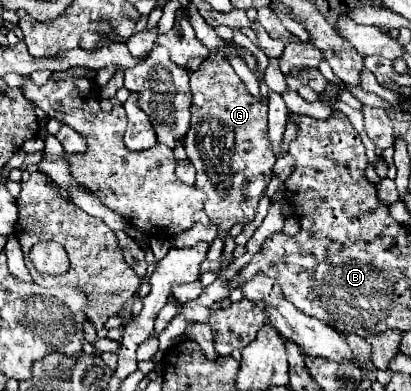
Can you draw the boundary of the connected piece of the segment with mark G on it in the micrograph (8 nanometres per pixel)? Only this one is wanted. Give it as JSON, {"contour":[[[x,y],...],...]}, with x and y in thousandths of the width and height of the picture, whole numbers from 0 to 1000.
{"contour":[[[511,141],[482,182],[462,187],[462,228],[467,228],[467,320],[457,350],[448,355],[448,376],[462,417],[477,427],[477,478],[506,499],[496,519],[496,540],[516,570],[530,581],[530,606],[550,611],[555,591],[584,570],[599,575],[623,555],[628,514],[647,488],[662,448],[662,427],[672,402],[662,391],[662,371],[652,355],[652,274],[633,263],[618,243],[603,238],[589,202],[569,187],[545,141]]]}

